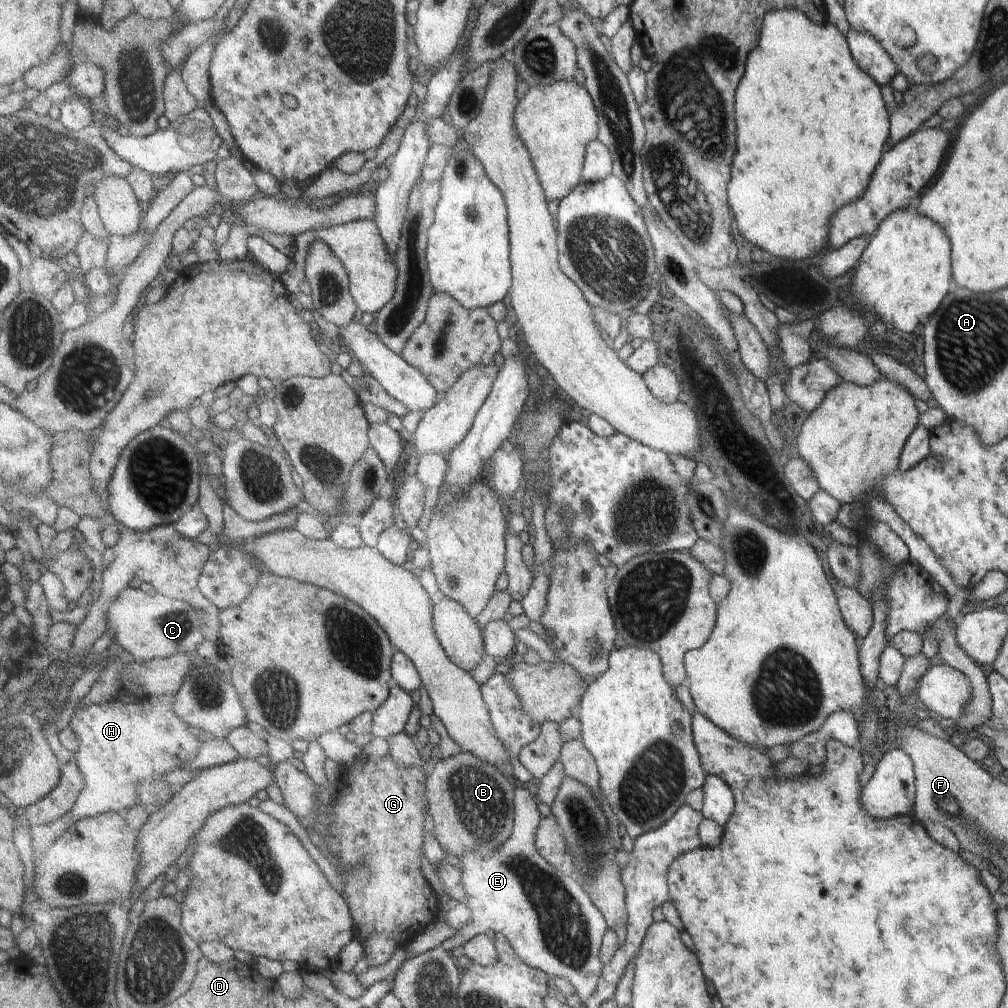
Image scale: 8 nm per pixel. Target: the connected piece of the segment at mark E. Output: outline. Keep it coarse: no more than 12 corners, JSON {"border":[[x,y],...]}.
{"border":[[517,786],[515,834],[461,858],[472,921],[529,966],[598,989],[608,925],[549,864],[536,794]]}

